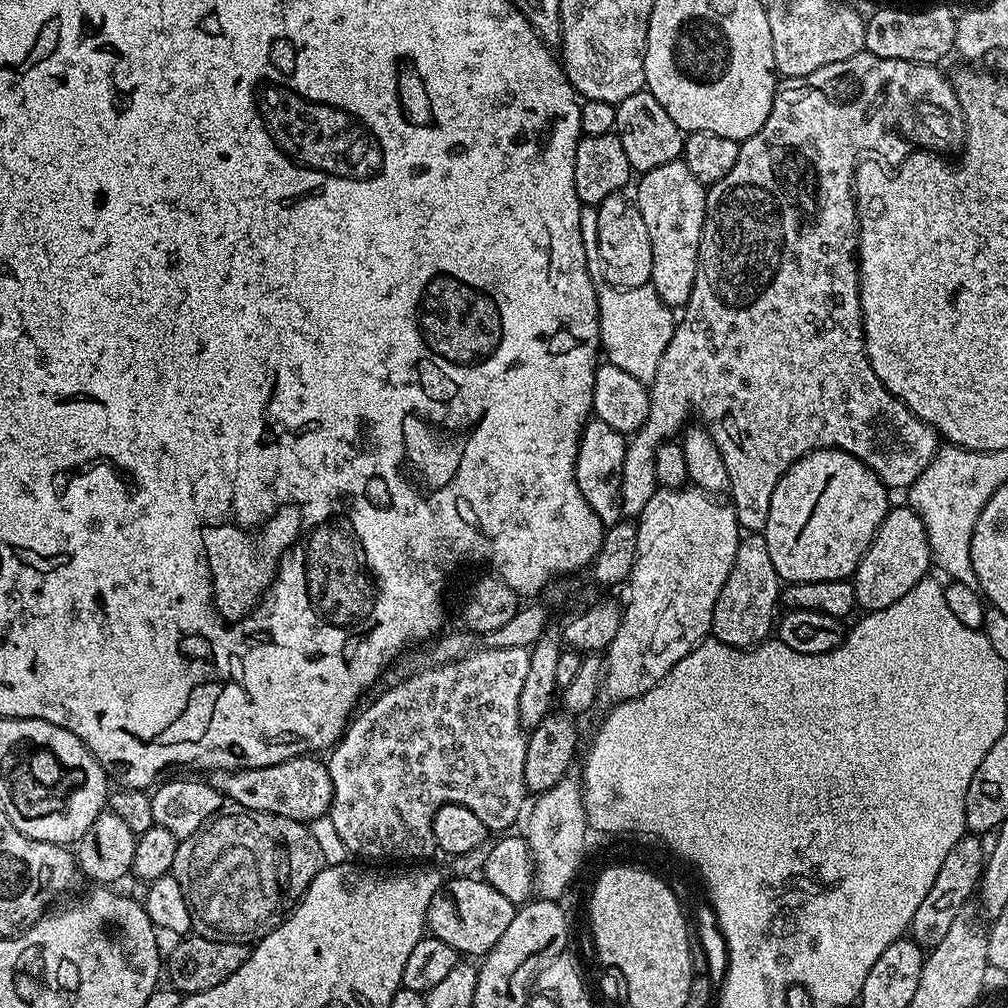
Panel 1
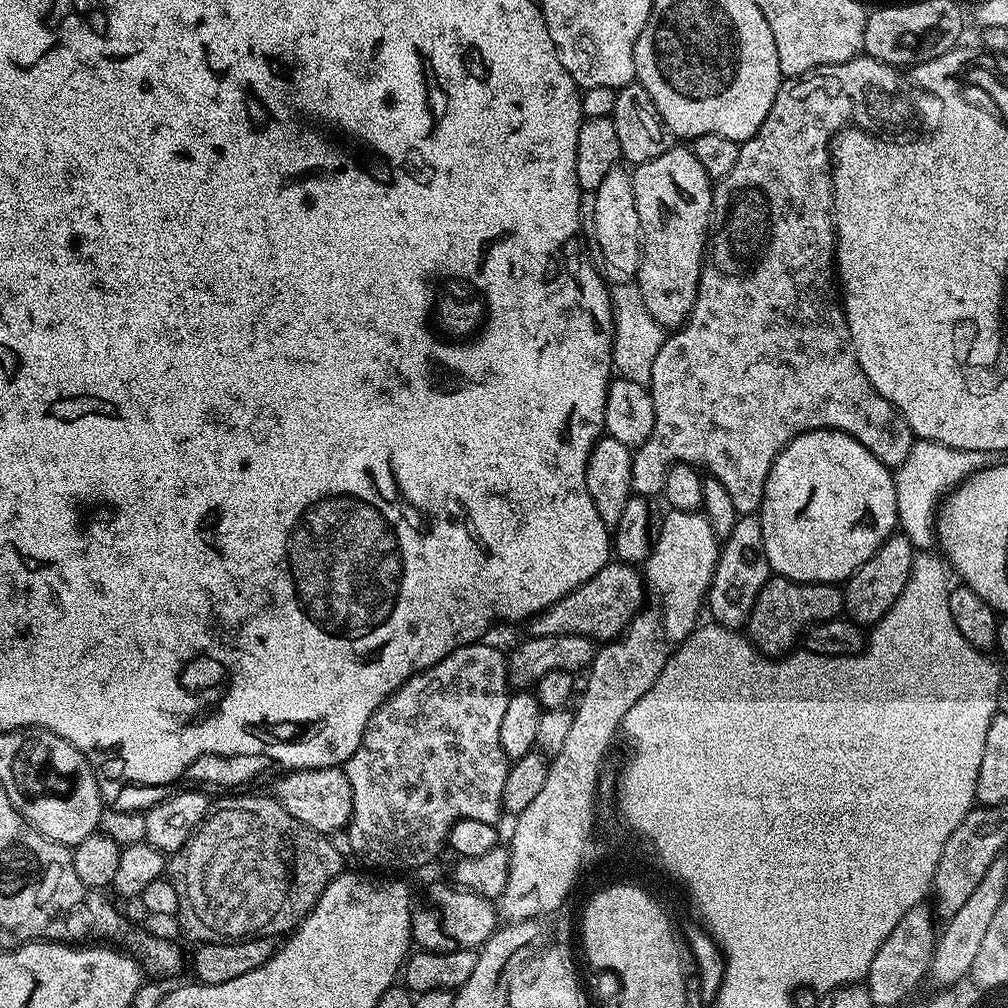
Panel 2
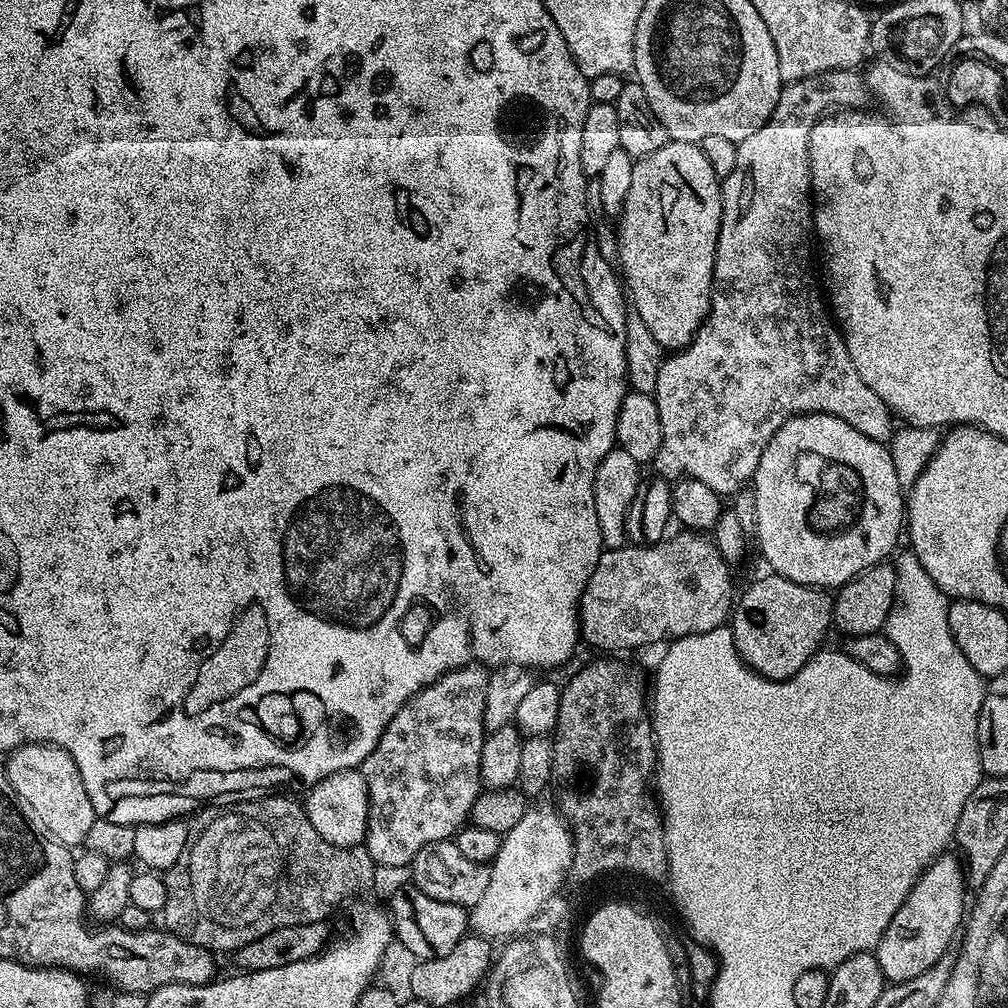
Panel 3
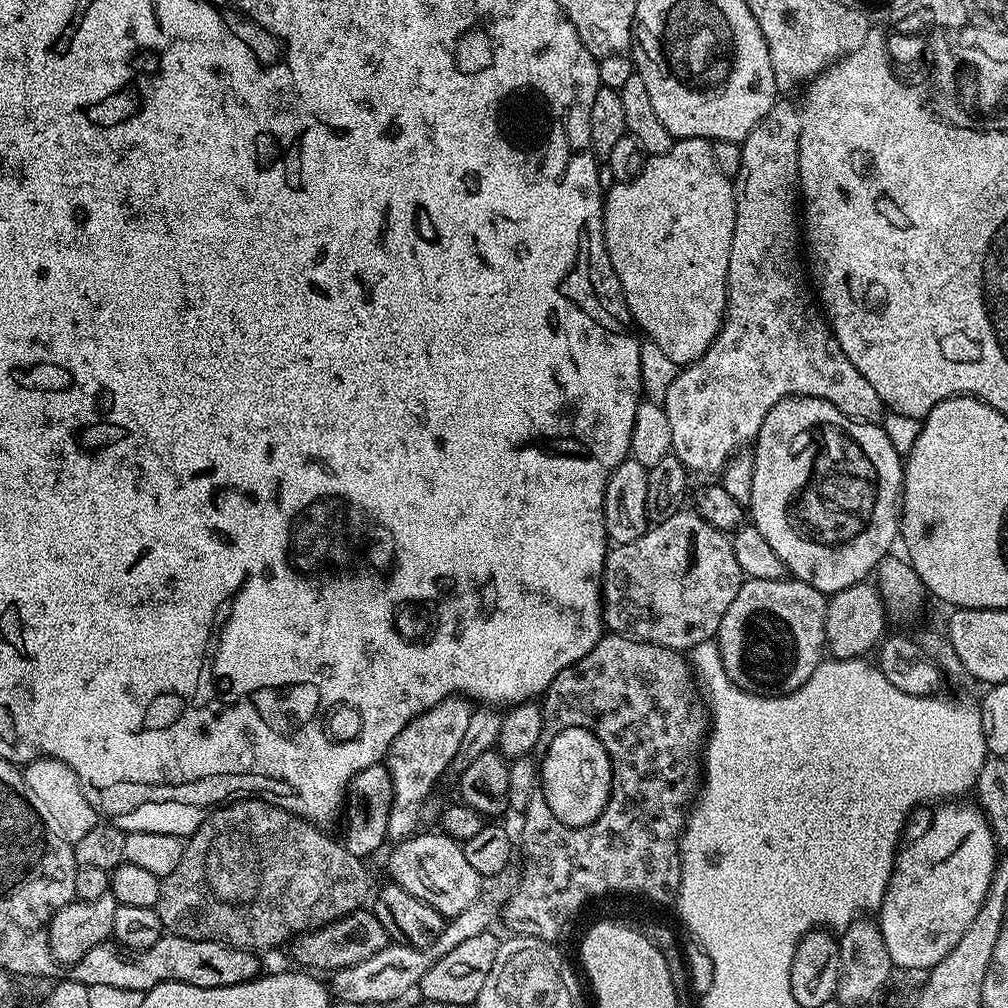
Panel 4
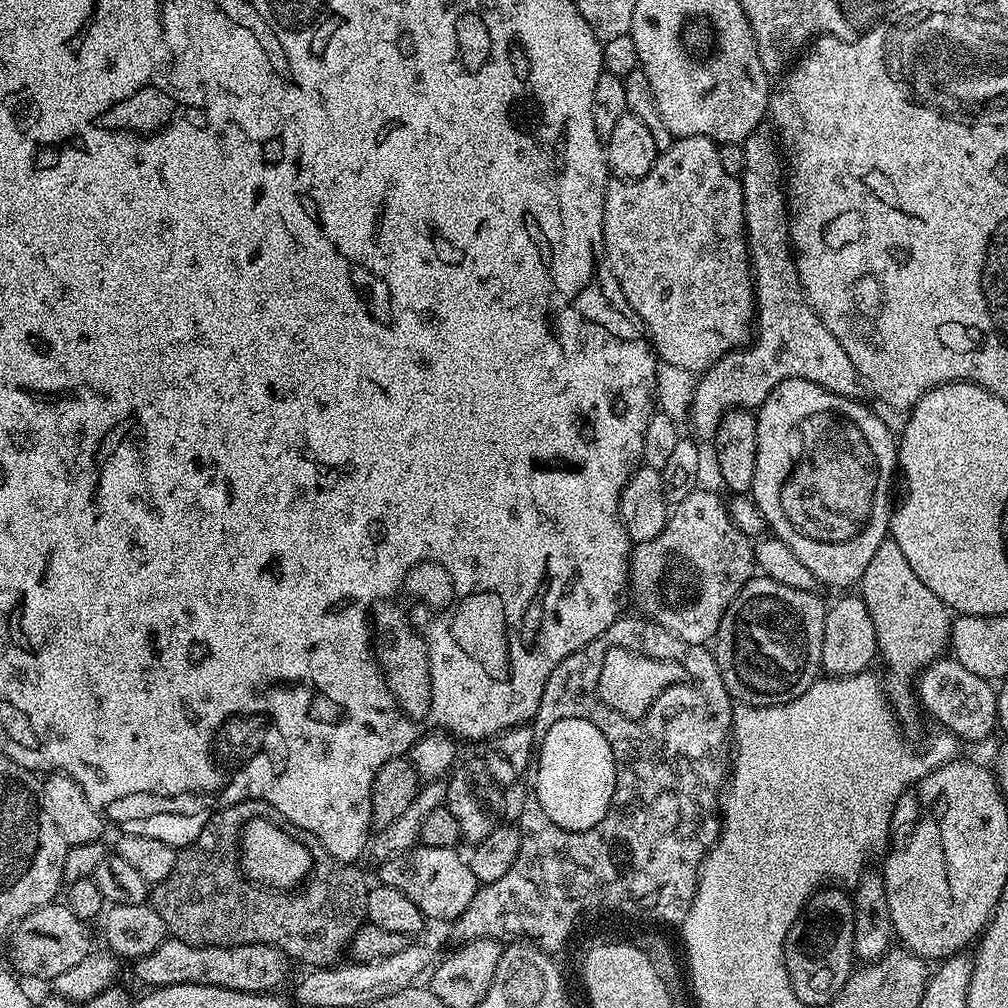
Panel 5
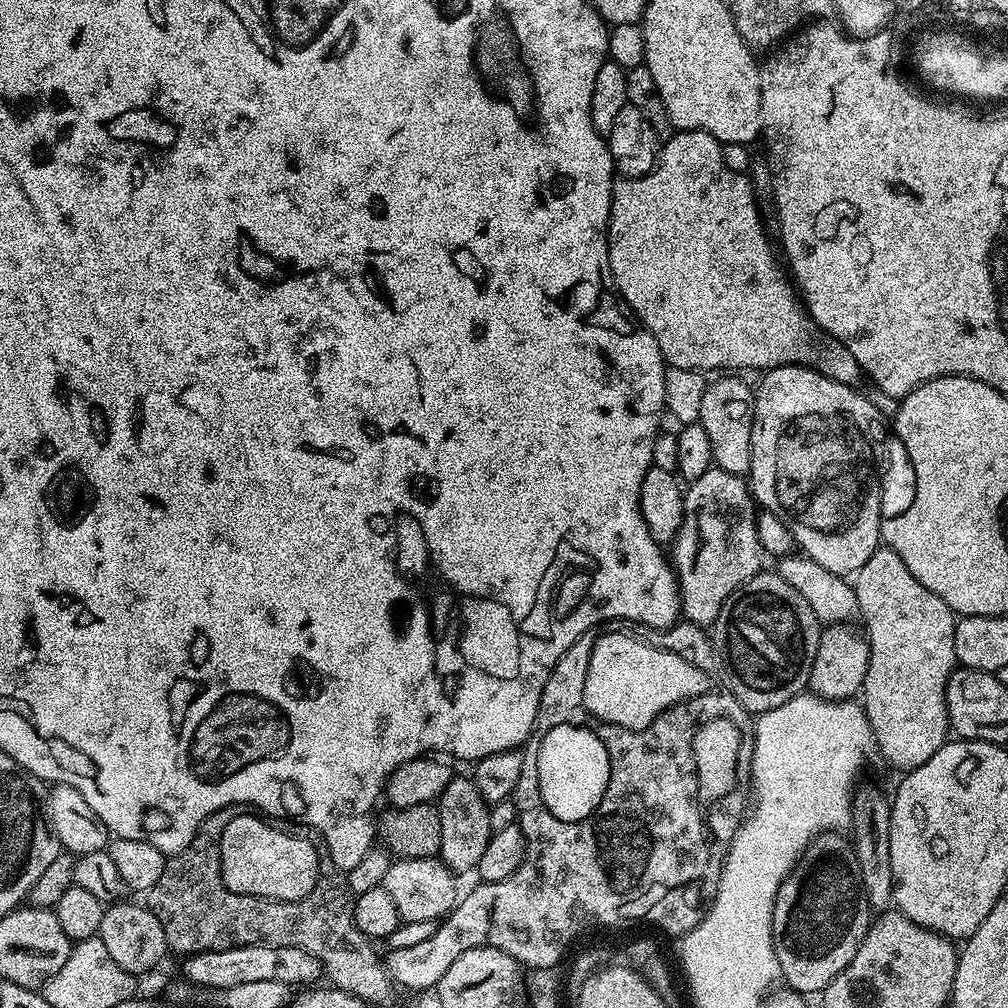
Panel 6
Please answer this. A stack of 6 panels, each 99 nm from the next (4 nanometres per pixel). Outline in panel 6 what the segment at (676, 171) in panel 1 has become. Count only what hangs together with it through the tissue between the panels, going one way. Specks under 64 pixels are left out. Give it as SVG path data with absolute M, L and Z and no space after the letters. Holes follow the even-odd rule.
M677 131L667 137L659 149L659 159L655 168L645 176L632 179L620 178L612 186L612 209L608 219L608 257L610 270L620 292L620 297L628 305L631 315L658 342L658 350L662 350L665 361L673 368L692 368L705 374L717 370L740 370L736 368L760 368L767 370L783 364L803 364L822 373L826 378L843 384L859 385L862 373L854 354L840 340L835 340L829 332L822 331L808 314L802 303L785 265L776 261L776 252L768 241L768 232L764 229L764 220L760 217L760 208L756 205L757 189L753 181L743 172L730 170L726 162L722 162L721 143L705 132Z

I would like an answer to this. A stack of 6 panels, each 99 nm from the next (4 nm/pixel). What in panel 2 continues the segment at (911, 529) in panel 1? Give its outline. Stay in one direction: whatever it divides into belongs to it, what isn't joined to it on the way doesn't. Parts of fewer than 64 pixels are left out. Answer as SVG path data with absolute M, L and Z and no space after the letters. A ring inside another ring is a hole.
M893 534L862 567L848 577L843 585L844 612L847 619L855 620L861 626L877 624L892 609L898 594L906 586L912 569L914 549L907 536Z

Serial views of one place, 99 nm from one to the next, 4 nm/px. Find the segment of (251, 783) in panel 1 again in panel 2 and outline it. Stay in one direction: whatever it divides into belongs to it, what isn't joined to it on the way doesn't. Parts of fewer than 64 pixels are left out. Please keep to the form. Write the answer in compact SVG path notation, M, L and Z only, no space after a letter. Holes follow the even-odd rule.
M343 767L335 768L297 768L283 773L284 776L276 784L274 798L290 814L290 818L298 818L310 830L331 834L348 827L348 819L352 816L352 795L350 794L350 782L346 778Z

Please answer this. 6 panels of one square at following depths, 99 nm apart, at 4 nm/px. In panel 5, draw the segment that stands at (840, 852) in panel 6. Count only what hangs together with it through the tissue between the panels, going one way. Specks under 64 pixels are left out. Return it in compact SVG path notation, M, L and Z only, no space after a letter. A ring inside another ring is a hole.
M820 890L811 897L801 919L786 934L784 964L801 1005L827 1005L842 990L854 971L854 906L851 895Z

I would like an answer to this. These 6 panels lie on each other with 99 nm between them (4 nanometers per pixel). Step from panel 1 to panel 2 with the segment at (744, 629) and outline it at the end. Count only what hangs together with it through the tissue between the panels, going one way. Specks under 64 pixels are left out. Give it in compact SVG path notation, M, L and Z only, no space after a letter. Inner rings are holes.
M740 514L736 516L730 534L723 537L720 545L720 557L716 563L716 573L712 575L712 584L708 587L706 612L715 623L723 628L740 630L750 618L750 610L754 610L754 602L773 575L770 562L766 558L766 546L762 542L762 526L756 514Z

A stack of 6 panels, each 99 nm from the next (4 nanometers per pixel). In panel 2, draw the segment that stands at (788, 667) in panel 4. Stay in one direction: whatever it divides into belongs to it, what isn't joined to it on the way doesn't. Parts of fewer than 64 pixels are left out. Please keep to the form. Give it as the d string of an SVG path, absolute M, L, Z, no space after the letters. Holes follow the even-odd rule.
M769 578L754 602L754 610L750 610L746 635L764 655L776 658L787 653L795 645L792 643L795 640L797 643L803 637L805 628L809 628L810 625L816 624L819 620L837 619L843 612L844 593L835 584L804 584L800 580Z

